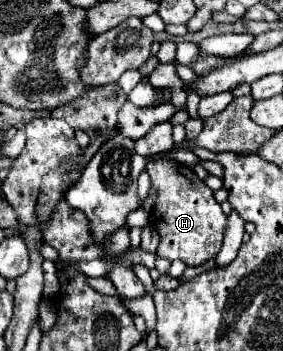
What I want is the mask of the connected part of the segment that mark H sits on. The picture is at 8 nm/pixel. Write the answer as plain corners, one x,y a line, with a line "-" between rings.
166,153
148,157
146,173
156,189
156,203
150,211
150,225
158,231
158,257
182,259
186,265
196,267
208,259
214,259
222,249
222,235
226,231
226,215
216,203
212,189
186,165
174,161

